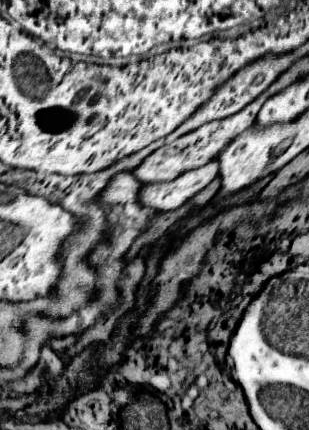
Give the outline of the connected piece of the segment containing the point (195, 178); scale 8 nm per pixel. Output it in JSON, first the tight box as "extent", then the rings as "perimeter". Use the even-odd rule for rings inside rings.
{"extent":[138,168,212,210],"perimeter":[[[192,168],[192,170],[184,170],[182,174],[178,174],[174,180],[168,180],[168,182],[146,182],[140,186],[138,190],[138,202],[142,206],[152,206],[152,208],[158,208],[158,210],[174,210],[178,206],[182,206],[184,202],[188,202],[198,190],[202,190],[208,182],[212,180],[212,174],[208,172],[202,172],[200,176],[200,168]]]}

